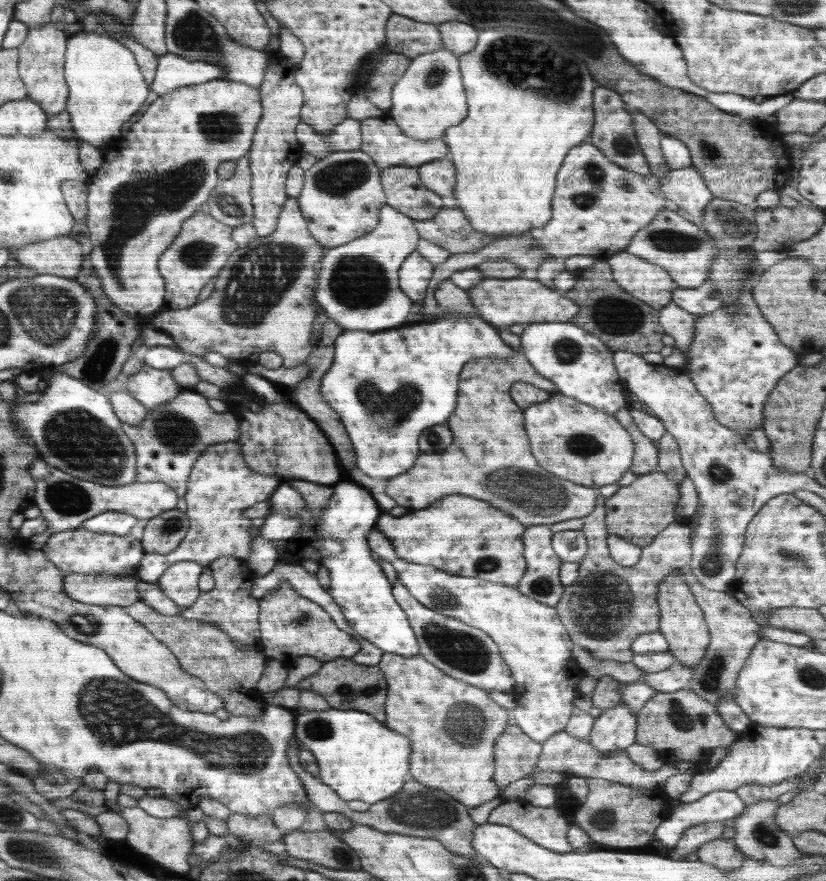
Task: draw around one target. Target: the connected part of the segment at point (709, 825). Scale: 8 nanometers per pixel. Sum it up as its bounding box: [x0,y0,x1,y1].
[667,821,726,860]

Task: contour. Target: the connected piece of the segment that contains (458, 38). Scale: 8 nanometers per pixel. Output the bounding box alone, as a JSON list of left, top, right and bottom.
[437,21,479,56]

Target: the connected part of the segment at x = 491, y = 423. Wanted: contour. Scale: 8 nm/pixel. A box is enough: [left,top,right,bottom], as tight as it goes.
[386,347,598,528]

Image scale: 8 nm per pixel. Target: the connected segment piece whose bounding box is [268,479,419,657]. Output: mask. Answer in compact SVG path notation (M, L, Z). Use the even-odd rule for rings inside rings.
M350 479L350 482L346 482L346 480L340 480L336 485L336 488L333 486L333 493L330 497L330 500L327 502L328 508L324 510L324 514L322 514L322 518L320 520L314 520L312 516L310 516L309 512L306 512L306 506L304 499L302 498L302 495L298 490L295 488L292 488L287 482L282 482L281 485L271 494L271 496L268 498L269 503L271 504L271 514L276 513L282 513L285 515L296 515L302 518L300 522L302 522L302 528L300 528L300 531L298 531L298 536L293 536L292 538L288 538L286 541L288 542L288 549L286 549L286 556L282 560L278 561L292 561L293 563L296 563L297 565L302 565L303 560L312 560L312 562L316 562L319 567L326 568L328 572L330 573L330 584L329 584L329 593L332 595L332 598L335 600L335 603L340 606L342 609L342 614L344 617L347 618L348 624L362 637L365 639L368 639L368 642L371 642L372 644L375 644L380 650L383 650L383 652L393 652L394 654L405 656L405 657L411 657L414 655L419 654L419 644L417 643L417 638L415 637L415 632L413 631L413 628L410 626L408 617L406 616L406 613L404 610L402 610L402 607L396 602L396 599L394 598L394 595L391 591L391 584L388 581L388 578L386 577L386 574L384 571L382 571L382 567L380 567L379 562L374 562L374 558L377 557L374 554L370 554L370 548L368 548L368 544L366 544L366 536L368 536L368 532L376 526L376 520L378 520L378 516L380 516L380 508L378 508L378 504L374 502L374 498L364 490L364 488L360 488L360 486L356 486L356 482L353 482Z

